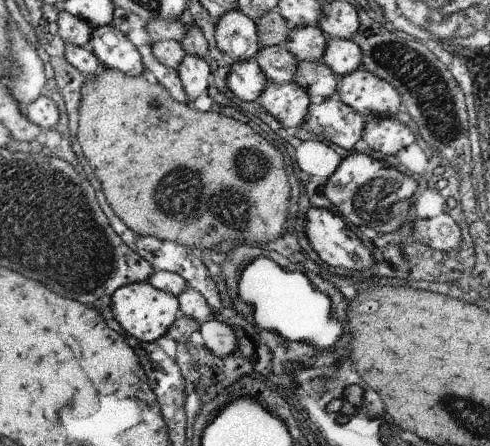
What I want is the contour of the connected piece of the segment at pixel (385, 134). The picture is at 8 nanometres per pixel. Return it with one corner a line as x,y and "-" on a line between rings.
371,118
365,120
361,140
365,140
371,150
395,156
399,148
407,148
407,144
411,144
415,138
407,130
407,126
403,126
395,118

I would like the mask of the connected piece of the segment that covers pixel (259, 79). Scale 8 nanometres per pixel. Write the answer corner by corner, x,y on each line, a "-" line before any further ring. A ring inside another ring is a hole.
255,58
243,60
243,62
233,62
227,72
227,88
237,96
239,100
253,100
257,102
259,94
263,92
267,78
261,72
259,64

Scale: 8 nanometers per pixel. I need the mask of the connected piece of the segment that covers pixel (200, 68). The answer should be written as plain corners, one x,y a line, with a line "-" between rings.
185,54
177,66
177,74
181,78
181,86
185,88
185,92
189,96
189,104
191,104
203,90
207,90
207,86
209,86
207,76
211,74
211,70
209,70
209,64
205,58

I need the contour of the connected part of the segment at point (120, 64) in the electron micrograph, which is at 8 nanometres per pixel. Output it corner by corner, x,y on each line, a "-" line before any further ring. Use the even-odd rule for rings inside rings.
111,24
97,26
91,30
93,34
87,48
95,54
101,66
119,70
129,76
139,76
143,72
141,52
129,42
129,38
121,30

